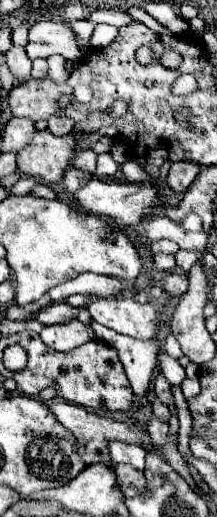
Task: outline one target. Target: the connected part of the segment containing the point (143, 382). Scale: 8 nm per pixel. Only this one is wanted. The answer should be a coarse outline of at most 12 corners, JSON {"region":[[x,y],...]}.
{"region":[[91,322],[99,340],[119,350],[135,396],[147,396],[161,350]]}

